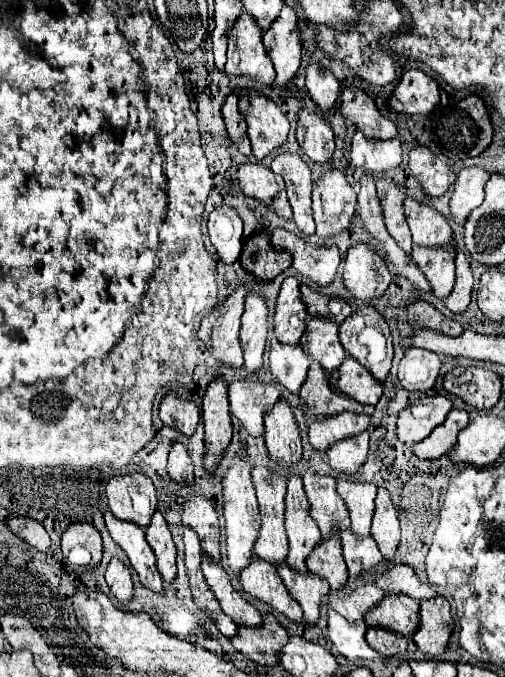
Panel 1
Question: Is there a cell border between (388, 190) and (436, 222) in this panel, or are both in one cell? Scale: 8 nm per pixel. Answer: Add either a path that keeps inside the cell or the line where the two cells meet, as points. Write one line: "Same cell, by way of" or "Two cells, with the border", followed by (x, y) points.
Two cells, with the border (406, 197), (404, 201), (404, 211), (407, 226), (409, 226), (412, 234), (413, 244)

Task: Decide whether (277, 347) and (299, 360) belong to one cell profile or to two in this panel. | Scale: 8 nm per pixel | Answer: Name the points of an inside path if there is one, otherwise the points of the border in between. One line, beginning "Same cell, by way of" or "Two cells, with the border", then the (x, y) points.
Same cell, by way of (287, 353)

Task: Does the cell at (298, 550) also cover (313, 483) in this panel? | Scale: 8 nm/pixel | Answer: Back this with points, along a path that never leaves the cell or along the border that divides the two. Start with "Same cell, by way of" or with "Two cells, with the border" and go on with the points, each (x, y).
Two cells, with the border (301, 474), (304, 484), (304, 491), (306, 497), (308, 498), (308, 501), (310, 502), (310, 515), (318, 524), (323, 540)

